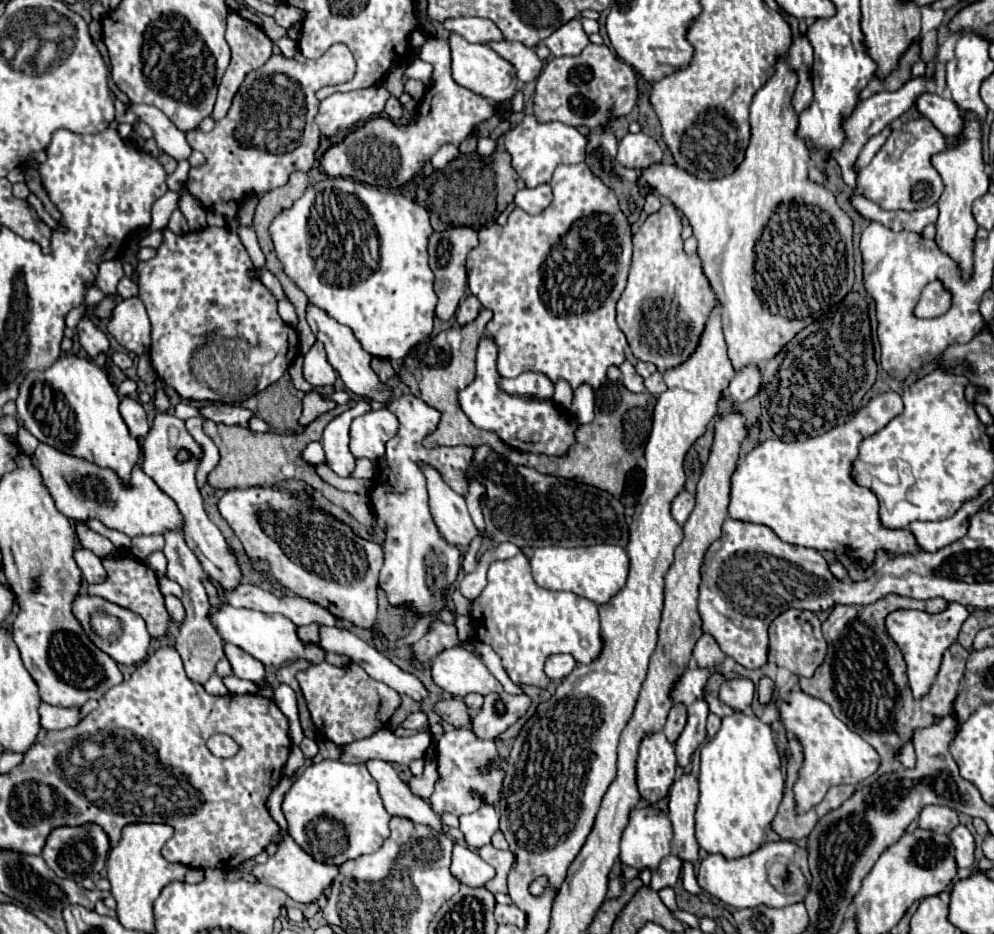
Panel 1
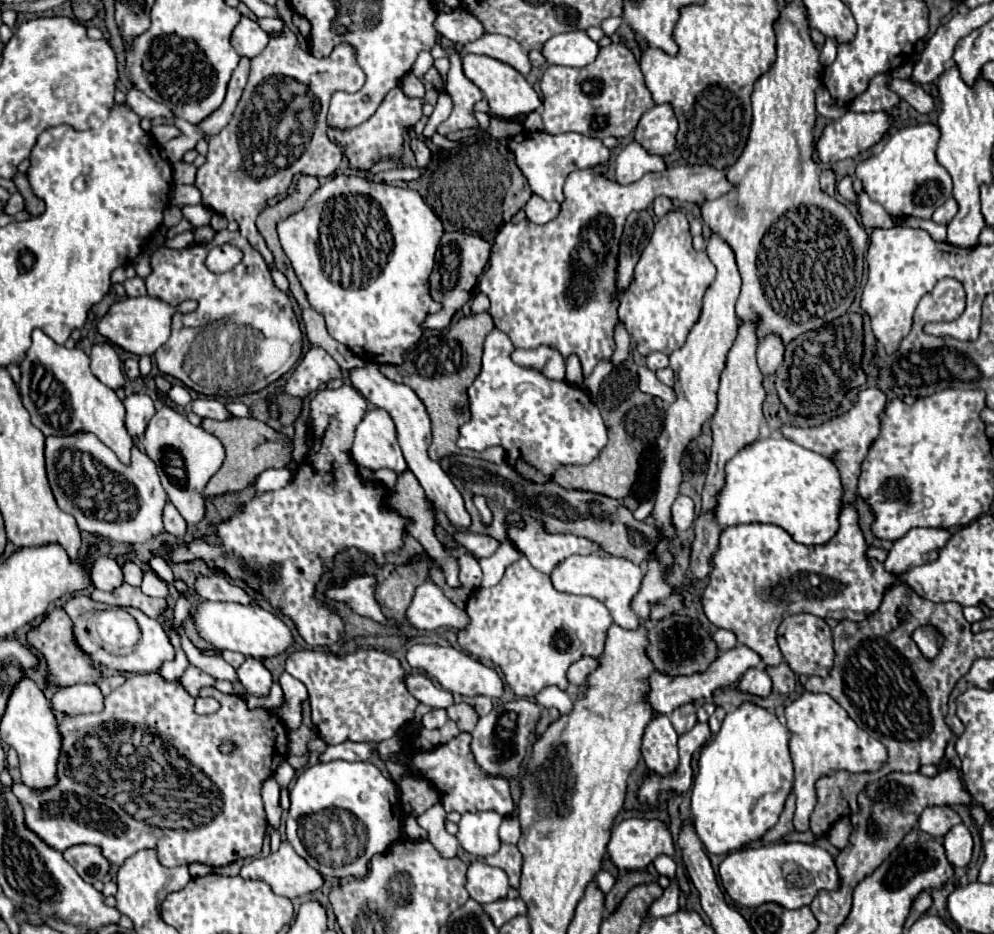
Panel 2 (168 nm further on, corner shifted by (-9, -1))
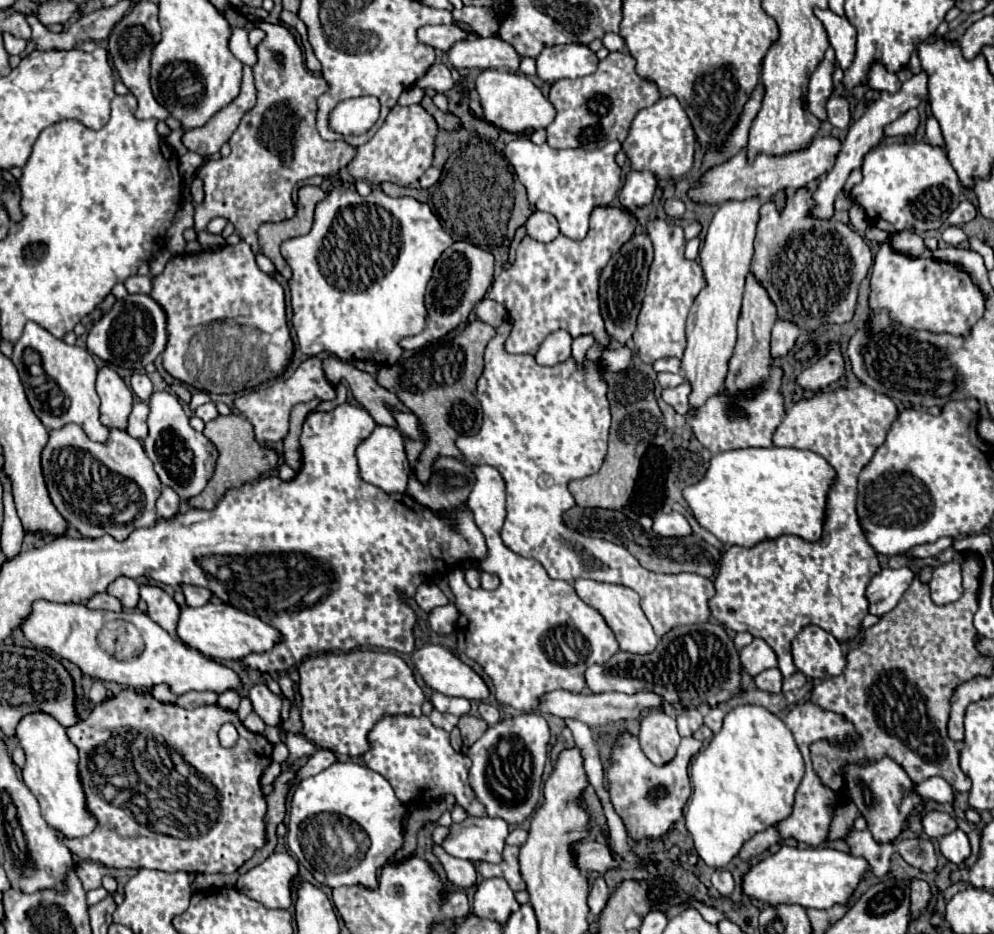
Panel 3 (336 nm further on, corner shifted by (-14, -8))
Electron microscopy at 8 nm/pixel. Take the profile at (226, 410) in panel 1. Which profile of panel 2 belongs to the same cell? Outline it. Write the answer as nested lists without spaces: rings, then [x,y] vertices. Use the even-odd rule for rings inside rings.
[[[200,396],[198,400],[194,400],[192,404],[194,414],[198,414],[200,418],[214,418],[214,420],[226,420],[232,414],[226,410],[224,402],[220,402],[218,398],[210,398],[210,396]]]

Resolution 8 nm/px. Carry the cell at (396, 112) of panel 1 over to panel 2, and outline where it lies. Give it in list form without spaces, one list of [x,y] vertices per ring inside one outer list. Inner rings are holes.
[[[410,130],[410,136],[412,136],[410,146],[412,146],[414,154],[416,154],[418,168],[428,168],[428,166],[430,166],[430,162],[432,162],[432,158],[430,158],[430,150],[424,146],[424,142],[420,142],[420,140],[418,140],[418,136],[416,136],[416,132],[414,132],[414,130]]]

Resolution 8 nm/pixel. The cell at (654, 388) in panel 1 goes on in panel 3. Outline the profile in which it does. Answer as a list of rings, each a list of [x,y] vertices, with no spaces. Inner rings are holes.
[[[659,373],[659,385],[661,387],[677,387],[677,385],[681,385],[685,379],[683,379],[683,375],[675,375],[675,373]]]

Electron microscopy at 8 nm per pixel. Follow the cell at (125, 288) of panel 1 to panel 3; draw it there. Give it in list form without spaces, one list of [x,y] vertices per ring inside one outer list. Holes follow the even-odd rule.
[[[133,275],[125,281],[125,287],[129,293],[149,293],[151,291],[151,277]]]

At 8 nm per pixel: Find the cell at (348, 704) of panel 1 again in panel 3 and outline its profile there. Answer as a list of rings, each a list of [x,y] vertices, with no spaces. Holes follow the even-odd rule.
[[[349,651],[349,653],[325,653],[307,657],[299,667],[299,693],[303,697],[303,735],[311,739],[317,747],[329,749],[337,755],[349,755],[359,757],[371,749],[369,733],[381,721],[389,715],[421,715],[421,705],[425,701],[425,695],[421,687],[417,685],[413,671],[409,665],[395,653],[377,653],[377,651]]]

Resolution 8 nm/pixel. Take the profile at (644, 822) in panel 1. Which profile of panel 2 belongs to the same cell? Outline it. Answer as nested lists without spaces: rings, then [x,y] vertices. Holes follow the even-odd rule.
[[[630,818],[630,820],[622,820],[620,824],[612,826],[610,842],[606,846],[606,856],[618,870],[644,870],[660,854],[668,854],[668,856],[674,854],[674,840],[668,828],[660,820]]]

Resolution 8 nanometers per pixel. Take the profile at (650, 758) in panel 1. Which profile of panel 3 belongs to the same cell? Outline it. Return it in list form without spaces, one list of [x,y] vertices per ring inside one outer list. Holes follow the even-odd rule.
[[[651,709],[643,715],[639,743],[647,759],[651,759],[655,765],[667,765],[673,761],[679,741],[681,737],[671,715],[661,709]]]

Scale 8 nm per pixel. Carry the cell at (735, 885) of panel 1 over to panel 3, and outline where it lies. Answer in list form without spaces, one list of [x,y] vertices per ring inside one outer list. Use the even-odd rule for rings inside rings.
[[[783,845],[775,855],[765,857],[763,861],[755,863],[743,875],[743,895],[777,905],[801,905],[805,909],[829,909],[835,903],[847,903],[861,881],[863,873],[869,871],[869,865],[861,857],[853,857],[849,853],[841,853],[829,847],[817,849],[799,849]]]

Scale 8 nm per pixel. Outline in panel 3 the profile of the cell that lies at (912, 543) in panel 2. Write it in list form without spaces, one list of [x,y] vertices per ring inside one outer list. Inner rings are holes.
[[[899,567],[899,569],[881,569],[867,587],[867,599],[869,599],[869,611],[875,615],[889,613],[901,595],[907,591],[907,587],[913,583],[915,571],[911,567]]]

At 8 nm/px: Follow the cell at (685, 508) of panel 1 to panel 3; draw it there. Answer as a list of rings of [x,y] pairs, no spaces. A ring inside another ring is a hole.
[[[671,511],[671,513],[655,517],[653,531],[663,537],[683,537],[683,535],[691,535],[691,525],[685,515]]]

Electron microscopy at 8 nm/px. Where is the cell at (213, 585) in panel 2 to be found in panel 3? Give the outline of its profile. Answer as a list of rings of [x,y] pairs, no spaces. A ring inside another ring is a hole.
[[[181,585],[181,587],[189,607],[201,607],[211,601],[211,591],[205,587],[195,587],[195,585]]]

